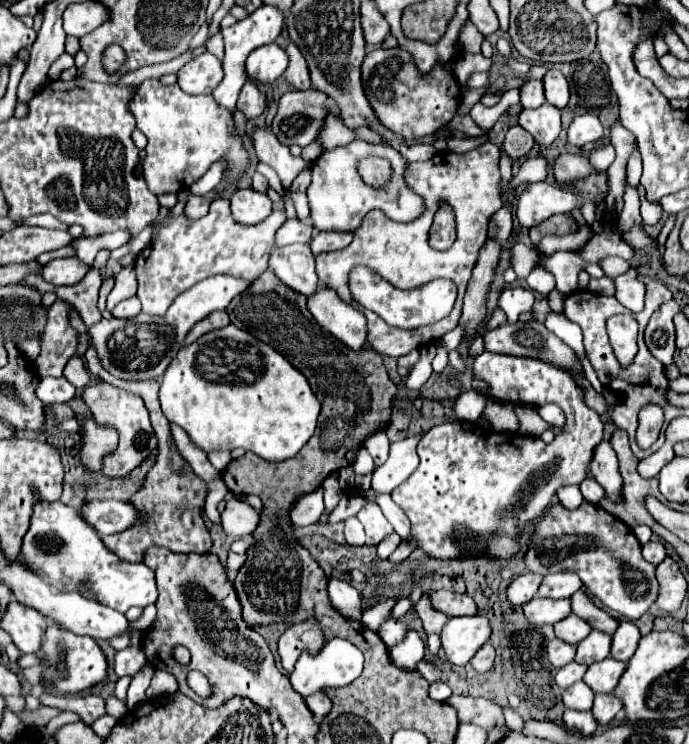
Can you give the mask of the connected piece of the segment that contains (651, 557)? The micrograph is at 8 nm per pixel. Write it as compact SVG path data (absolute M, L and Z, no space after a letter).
M652 539L652 541L648 541L648 543L642 547L642 555L644 555L644 559L646 559L646 561L650 561L650 563L658 565L658 563L666 557L666 549L664 549L662 541Z

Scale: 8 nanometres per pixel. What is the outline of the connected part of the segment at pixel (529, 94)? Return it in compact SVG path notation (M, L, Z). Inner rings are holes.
M530 79L520 87L520 103L524 109L536 109L544 103L544 89L540 79Z

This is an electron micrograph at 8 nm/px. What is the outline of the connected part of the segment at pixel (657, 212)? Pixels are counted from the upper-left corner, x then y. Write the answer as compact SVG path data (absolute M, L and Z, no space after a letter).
M641 184L638 186L637 191L641 201L640 214L642 217L642 222L646 225L656 224L662 217L662 207L658 204L650 203L644 199L645 189Z

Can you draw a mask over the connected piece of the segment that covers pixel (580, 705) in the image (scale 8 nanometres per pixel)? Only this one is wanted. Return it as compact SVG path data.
M584 681L574 683L572 687L568 687L562 693L562 703L566 709L588 711L588 709L592 709L592 701L594 701L594 693L590 693L590 689L584 685Z

